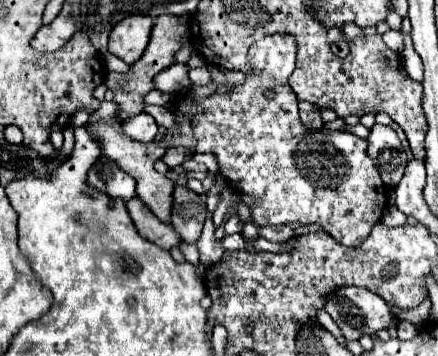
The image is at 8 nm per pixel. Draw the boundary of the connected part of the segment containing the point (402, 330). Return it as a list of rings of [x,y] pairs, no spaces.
[[[399,320],[399,324],[397,324],[397,336],[399,336],[401,340],[409,340],[409,338],[413,338],[415,334],[417,334],[417,328],[415,328],[411,322]]]

